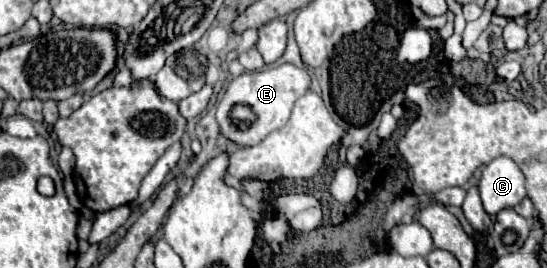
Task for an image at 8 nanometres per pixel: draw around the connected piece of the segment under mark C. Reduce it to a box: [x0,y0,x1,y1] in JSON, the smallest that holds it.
[478,156,526,216]

